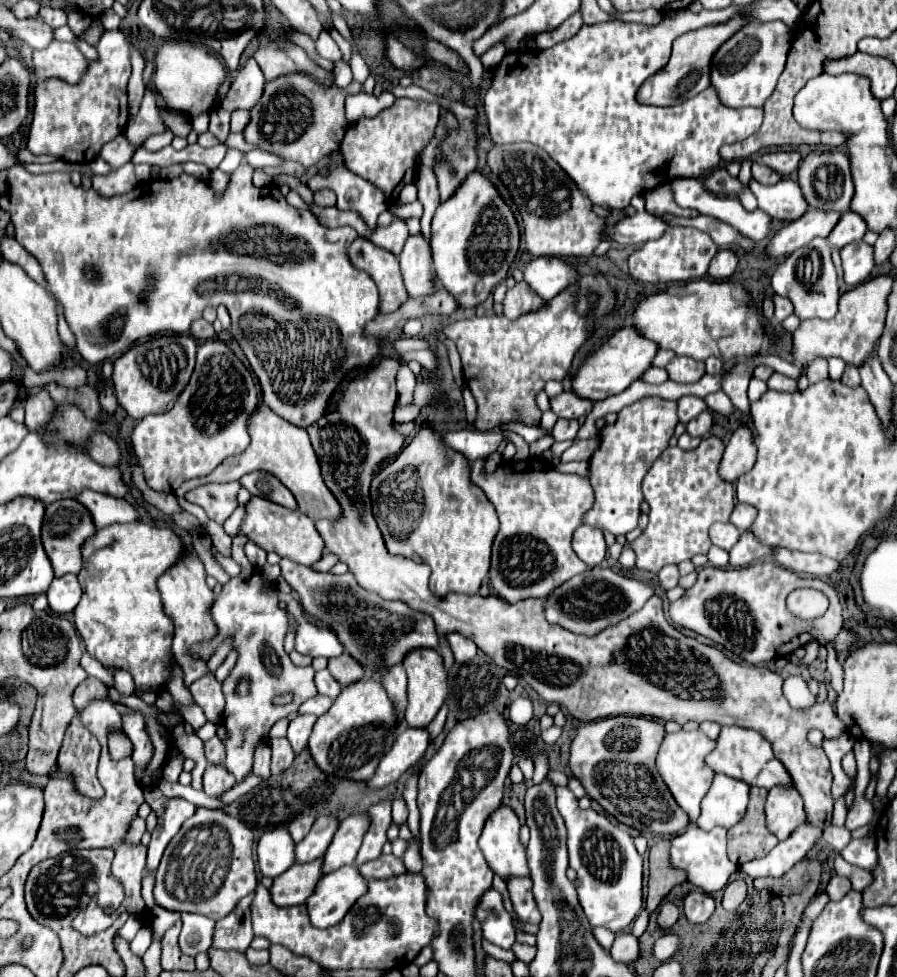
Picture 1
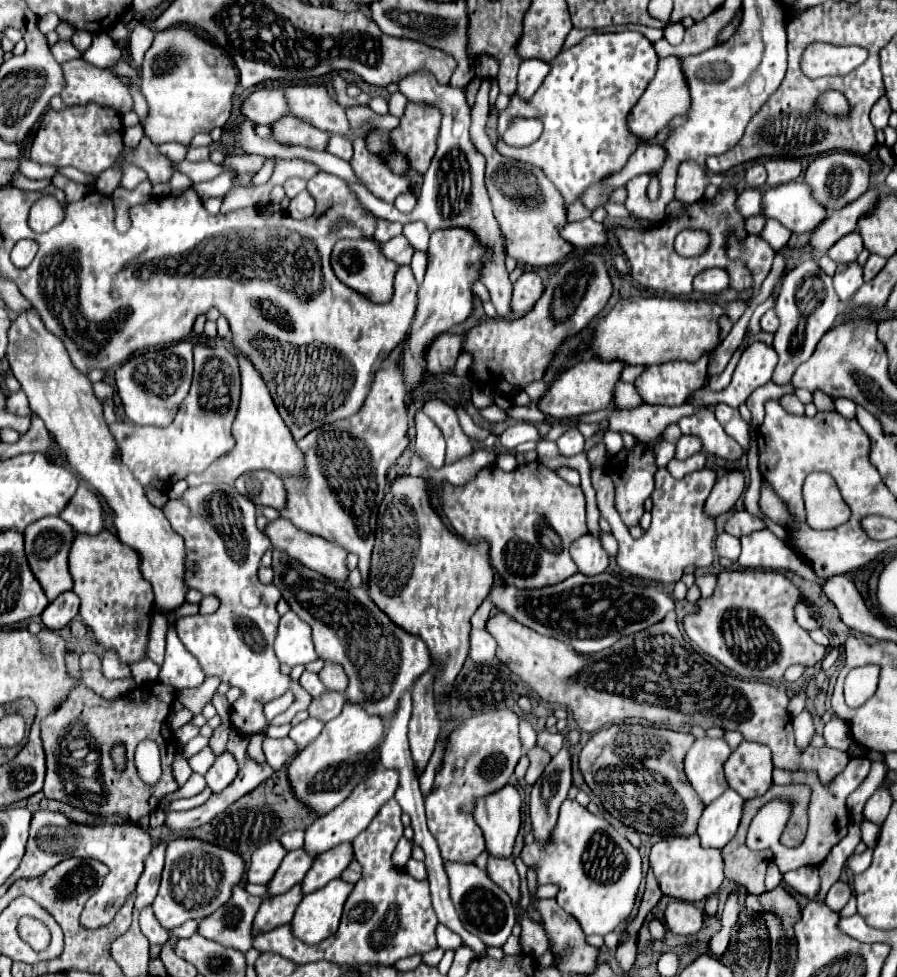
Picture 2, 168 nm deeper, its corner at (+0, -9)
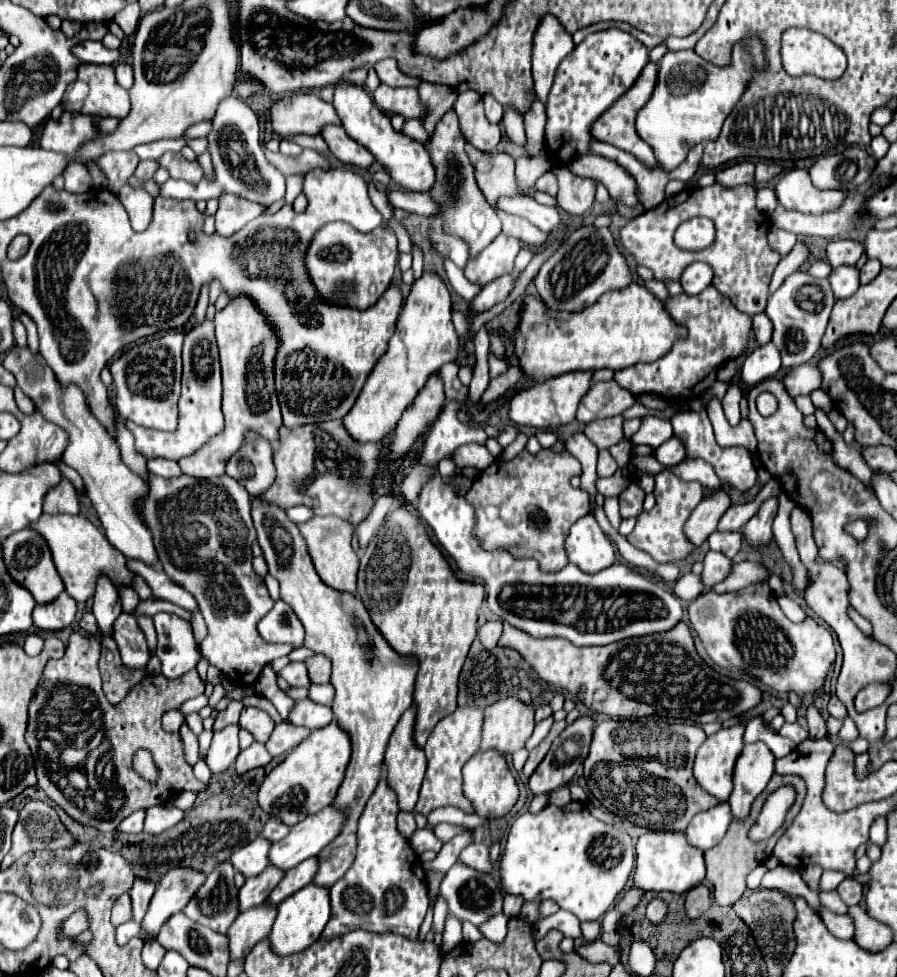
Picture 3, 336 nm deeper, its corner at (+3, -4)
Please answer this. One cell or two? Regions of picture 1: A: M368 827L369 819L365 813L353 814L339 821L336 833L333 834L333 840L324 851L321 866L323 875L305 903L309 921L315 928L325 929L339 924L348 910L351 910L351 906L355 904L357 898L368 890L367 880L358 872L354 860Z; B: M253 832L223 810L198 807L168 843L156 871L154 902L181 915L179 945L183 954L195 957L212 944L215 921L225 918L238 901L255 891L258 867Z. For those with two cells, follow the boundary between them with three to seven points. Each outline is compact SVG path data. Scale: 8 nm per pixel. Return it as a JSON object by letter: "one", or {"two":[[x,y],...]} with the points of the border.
{"A":{"two":[[354,865],[342,865],[323,875]]},"B":{"two":[[181,915],[184,912],[197,912],[215,920]]}}

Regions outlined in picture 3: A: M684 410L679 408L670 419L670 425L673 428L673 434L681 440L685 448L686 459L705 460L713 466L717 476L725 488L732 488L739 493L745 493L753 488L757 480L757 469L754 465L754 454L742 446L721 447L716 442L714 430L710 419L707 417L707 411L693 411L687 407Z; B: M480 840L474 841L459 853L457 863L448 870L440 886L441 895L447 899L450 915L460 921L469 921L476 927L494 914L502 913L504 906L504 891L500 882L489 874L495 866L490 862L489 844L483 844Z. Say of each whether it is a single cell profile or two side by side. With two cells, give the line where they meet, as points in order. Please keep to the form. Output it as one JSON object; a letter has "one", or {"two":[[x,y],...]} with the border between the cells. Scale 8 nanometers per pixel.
{"A":"one","B":{"two":[[457,863],[459,862],[488,873]]}}

